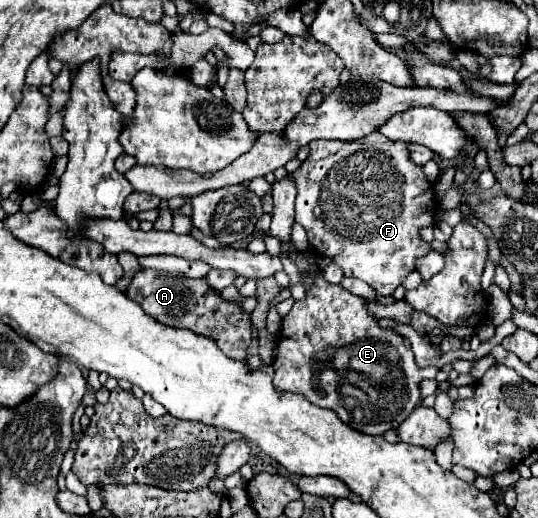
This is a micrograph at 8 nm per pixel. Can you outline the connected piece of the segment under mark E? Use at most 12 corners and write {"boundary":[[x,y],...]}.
{"boundary":[[325,282],[283,316],[275,388],[373,436],[419,368],[359,296]]}

